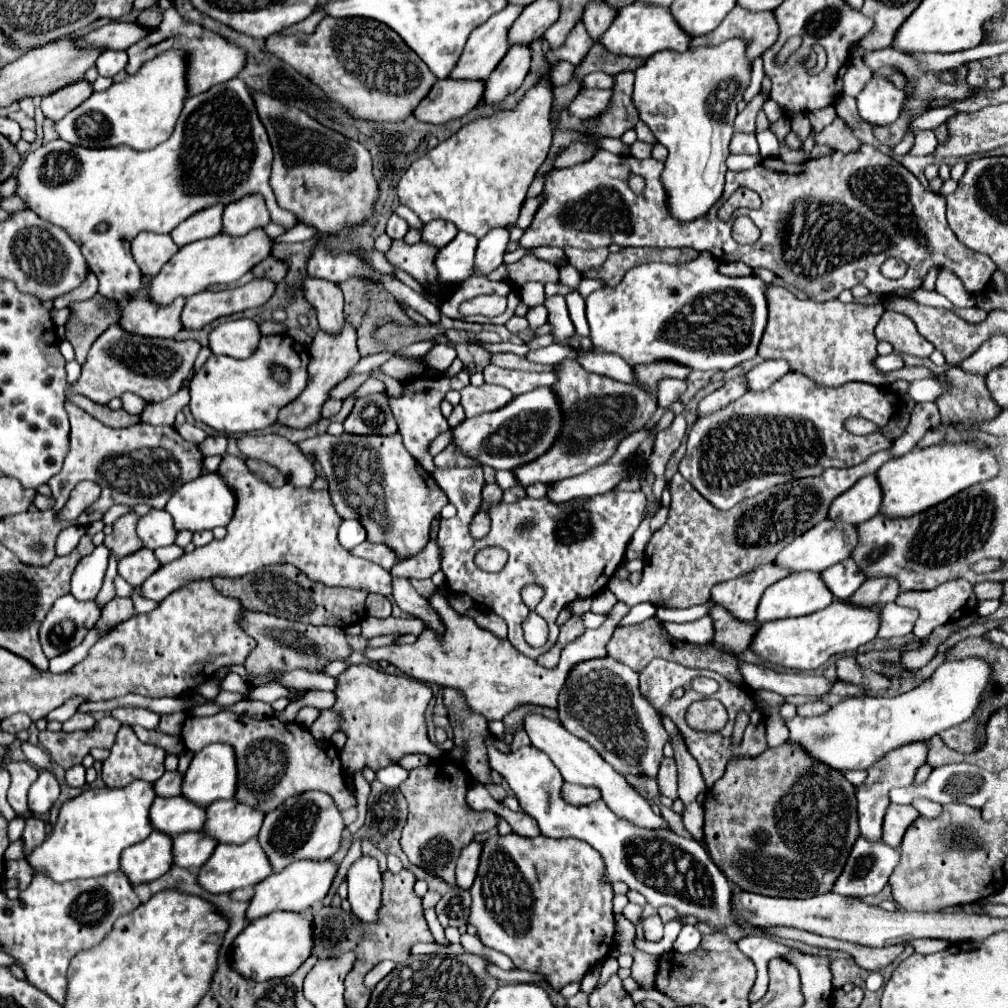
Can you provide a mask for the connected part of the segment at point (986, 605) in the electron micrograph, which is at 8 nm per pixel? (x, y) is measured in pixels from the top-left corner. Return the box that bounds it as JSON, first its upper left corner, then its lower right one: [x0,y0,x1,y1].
[976,600,1000,616]

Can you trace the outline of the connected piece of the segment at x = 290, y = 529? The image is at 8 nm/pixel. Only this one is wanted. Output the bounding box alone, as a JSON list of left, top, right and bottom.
[142,456,392,602]

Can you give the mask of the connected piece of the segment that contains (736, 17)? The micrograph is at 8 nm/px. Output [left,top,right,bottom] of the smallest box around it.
[690,6,778,62]

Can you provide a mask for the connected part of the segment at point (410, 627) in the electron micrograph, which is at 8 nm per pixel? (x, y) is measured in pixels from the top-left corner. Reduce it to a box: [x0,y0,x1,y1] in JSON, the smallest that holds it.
[362,618,424,638]

